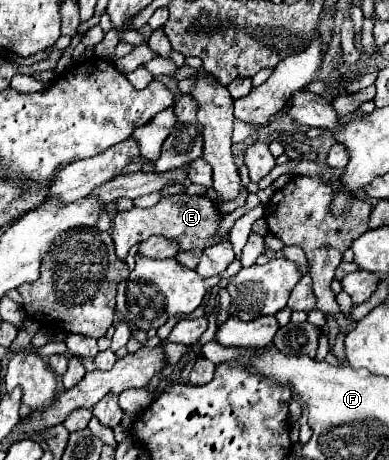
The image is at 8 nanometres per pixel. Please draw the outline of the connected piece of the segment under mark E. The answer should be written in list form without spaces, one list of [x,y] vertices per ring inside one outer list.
[[[169,195],[163,197],[157,205],[149,209],[139,209],[133,207],[129,211],[121,211],[113,219],[113,229],[111,237],[115,243],[115,253],[121,261],[125,261],[127,253],[131,247],[139,245],[141,241],[149,239],[151,235],[161,235],[169,241],[179,243],[179,251],[193,251],[193,249],[207,249],[215,245],[215,235],[219,233],[221,219],[225,215],[217,209],[217,203],[207,197],[207,195]]]

